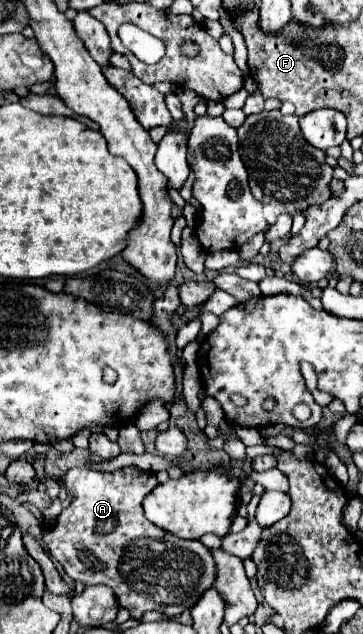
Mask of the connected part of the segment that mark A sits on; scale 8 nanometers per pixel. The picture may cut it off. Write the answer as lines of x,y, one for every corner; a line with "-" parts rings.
88,464
72,468
66,474
66,490
74,494
74,500
60,514
58,524
42,536
42,542
48,548
50,556
62,564
64,572
72,580
82,582
86,586
110,586
116,594
118,604
126,608
132,618
142,618
142,614
150,610
162,612
170,618
180,616
184,610
190,610
202,598
202,594
214,586
216,580
216,562
212,558
212,552
200,540
180,540
146,520
142,512
142,500
156,486
156,474
140,470
136,466
128,466
114,472
92,470
88,468

